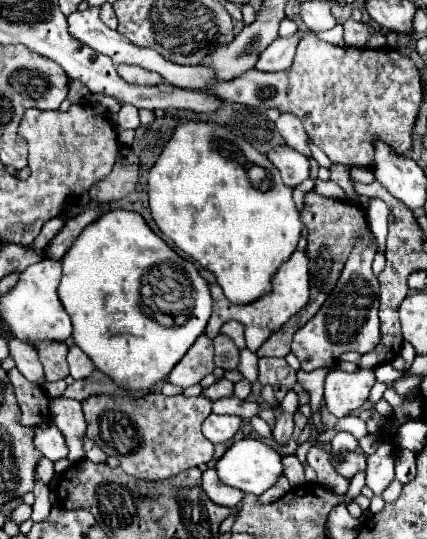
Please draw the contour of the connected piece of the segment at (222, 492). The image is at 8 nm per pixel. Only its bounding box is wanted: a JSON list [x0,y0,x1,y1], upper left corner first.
[201,466,243,506]

